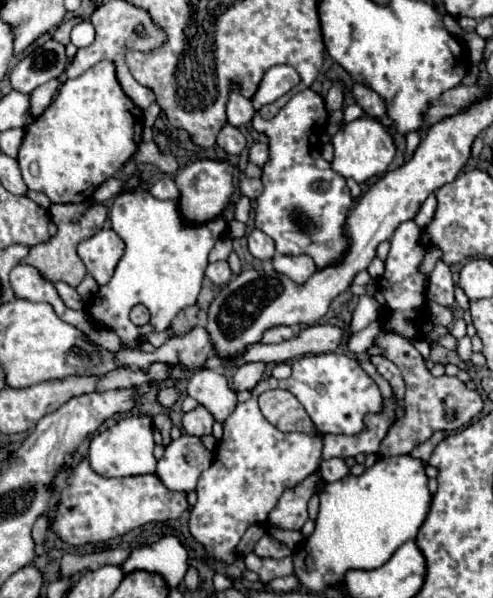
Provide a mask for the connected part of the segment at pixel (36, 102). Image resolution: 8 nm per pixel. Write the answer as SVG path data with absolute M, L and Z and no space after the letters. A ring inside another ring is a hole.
M52 79L44 85L40 85L36 91L32 91L30 95L30 115L38 117L44 113L44 109L52 103L54 93L58 91L58 79Z

